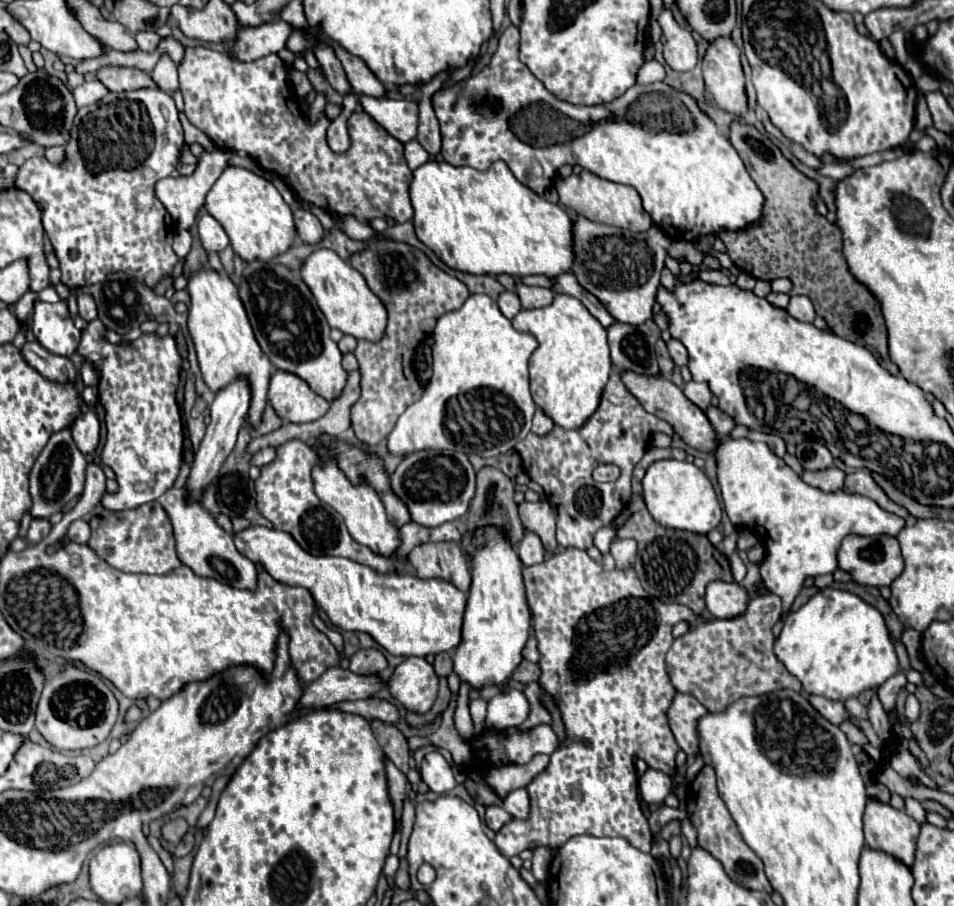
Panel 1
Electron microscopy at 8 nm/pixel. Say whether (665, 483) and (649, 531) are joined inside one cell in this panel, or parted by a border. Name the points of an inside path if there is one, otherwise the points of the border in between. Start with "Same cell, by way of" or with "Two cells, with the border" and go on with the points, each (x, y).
Two cells, with the border (646, 508), (655, 519), (655, 522), (661, 523), (664, 527), (692, 531), (692, 533), (706, 536)

